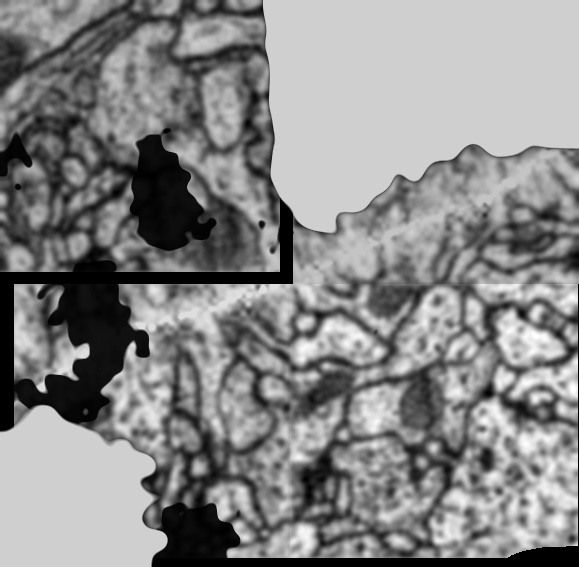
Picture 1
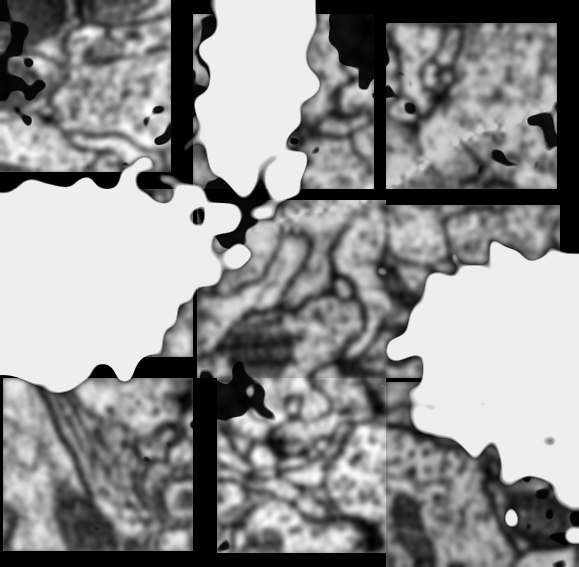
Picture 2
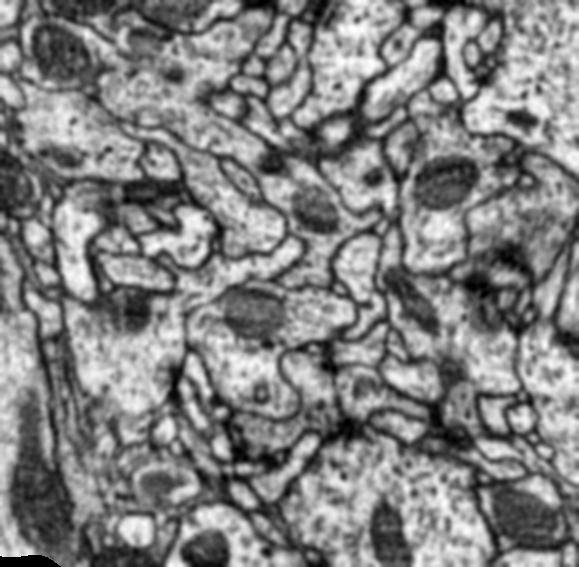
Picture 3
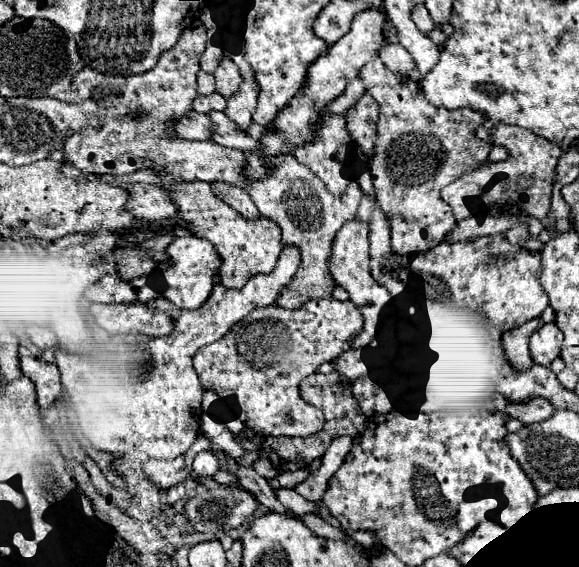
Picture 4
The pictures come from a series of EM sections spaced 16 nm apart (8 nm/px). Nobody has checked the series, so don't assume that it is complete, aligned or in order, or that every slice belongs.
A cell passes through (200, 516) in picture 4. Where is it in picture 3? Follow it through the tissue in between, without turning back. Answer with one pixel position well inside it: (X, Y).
(157, 485)

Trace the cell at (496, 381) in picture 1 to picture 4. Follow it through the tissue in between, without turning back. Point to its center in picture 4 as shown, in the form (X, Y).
(393, 57)

